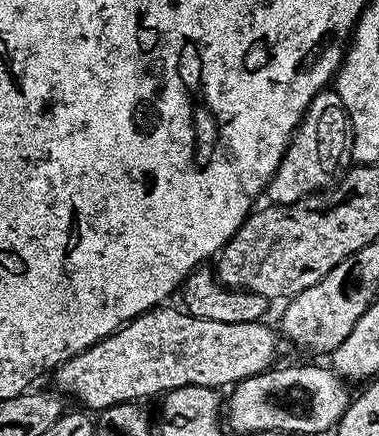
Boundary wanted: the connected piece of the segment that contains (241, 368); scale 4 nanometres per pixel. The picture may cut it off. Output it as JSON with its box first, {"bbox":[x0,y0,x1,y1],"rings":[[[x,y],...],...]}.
{"bbox":[53,306,280,410],"rings":[[[160,306],[142,312],[112,336],[98,340],[91,348],[60,364],[53,372],[56,384],[54,387],[64,397],[76,396],[81,403],[88,404],[83,405],[88,409],[102,410],[119,403],[143,402],[146,401],[146,396],[158,397],[181,386],[209,386],[216,390],[222,389],[222,384],[234,386],[245,378],[267,371],[276,363],[275,355],[279,352],[280,337],[277,332],[275,337],[274,330],[267,322],[213,322],[192,316],[190,312],[178,307],[167,307]]]}

